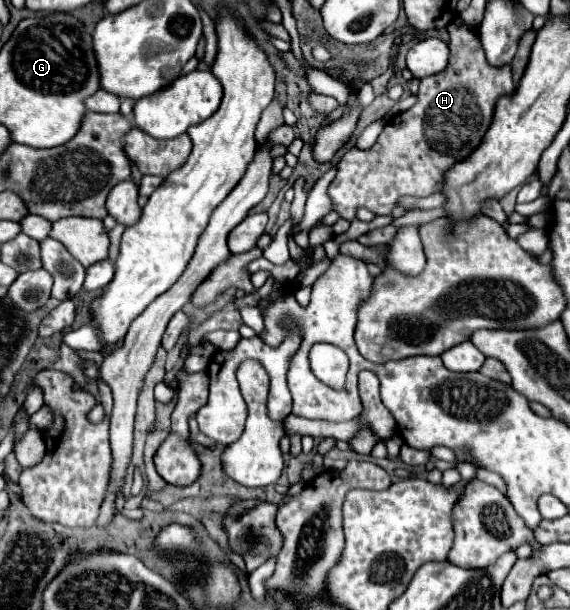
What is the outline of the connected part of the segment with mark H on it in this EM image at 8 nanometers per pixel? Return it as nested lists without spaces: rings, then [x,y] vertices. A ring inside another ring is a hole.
[[[448,25],[448,33],[450,65],[442,73],[420,81],[418,101],[408,111],[386,121],[374,147],[368,151],[352,147],[342,155],[338,173],[328,185],[332,209],[336,209],[340,217],[352,221],[358,207],[366,207],[374,215],[390,215],[402,195],[432,195],[444,171],[482,141],[498,97],[514,91],[510,65],[492,67],[486,61],[480,35],[470,29],[470,25]]]

